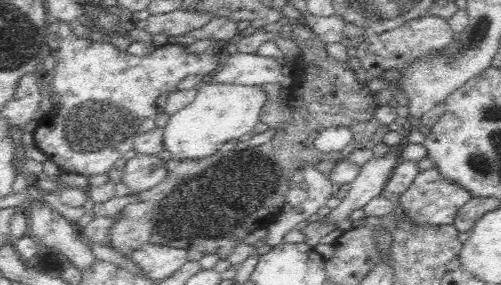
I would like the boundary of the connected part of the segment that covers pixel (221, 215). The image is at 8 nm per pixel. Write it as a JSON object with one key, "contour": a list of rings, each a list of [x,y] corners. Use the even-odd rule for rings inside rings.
{"contour":[[[292,23],[289,36],[302,50],[299,64],[293,66],[293,75],[288,86],[291,91],[287,99],[291,109],[292,120],[289,126],[281,133],[274,134],[273,139],[257,147],[248,147],[246,150],[234,152],[218,151],[203,159],[175,160],[170,157],[167,164],[167,175],[157,186],[140,192],[138,203],[128,204],[124,208],[121,220],[115,224],[111,232],[111,245],[115,251],[122,255],[129,255],[133,250],[145,244],[157,244],[167,247],[188,250],[197,250],[203,254],[215,254],[219,259],[225,260],[240,246],[247,235],[252,232],[267,228],[270,222],[279,214],[286,203],[286,196],[292,182],[292,177],[303,170],[306,165],[314,168],[323,161],[331,165],[339,164],[350,158],[357,149],[373,149],[377,144],[382,144],[383,137],[390,132],[388,126],[381,125],[374,114],[379,106],[374,102],[374,94],[363,90],[363,86],[356,83],[356,74],[347,63],[341,63],[327,55],[325,43],[311,28]],[[343,126],[352,132],[352,142],[342,151],[331,155],[320,154],[315,151],[314,141],[319,132],[331,127]]]}

